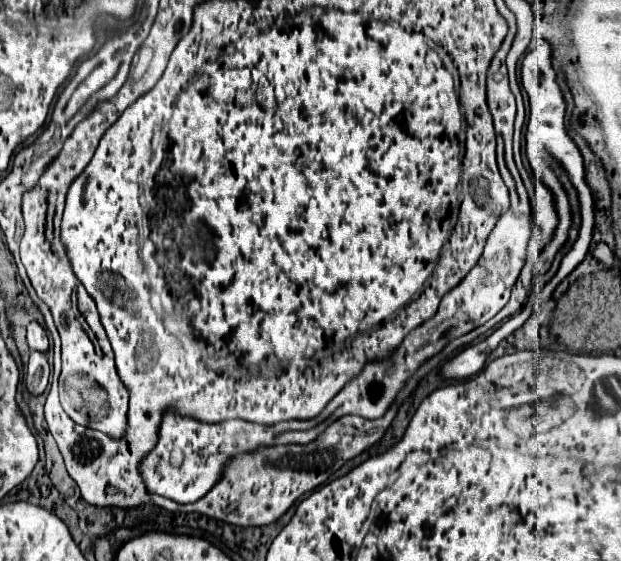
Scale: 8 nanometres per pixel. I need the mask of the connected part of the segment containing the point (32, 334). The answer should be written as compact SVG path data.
M36 321L28 325L28 345L32 351L40 351L40 353L48 351L48 335Z

